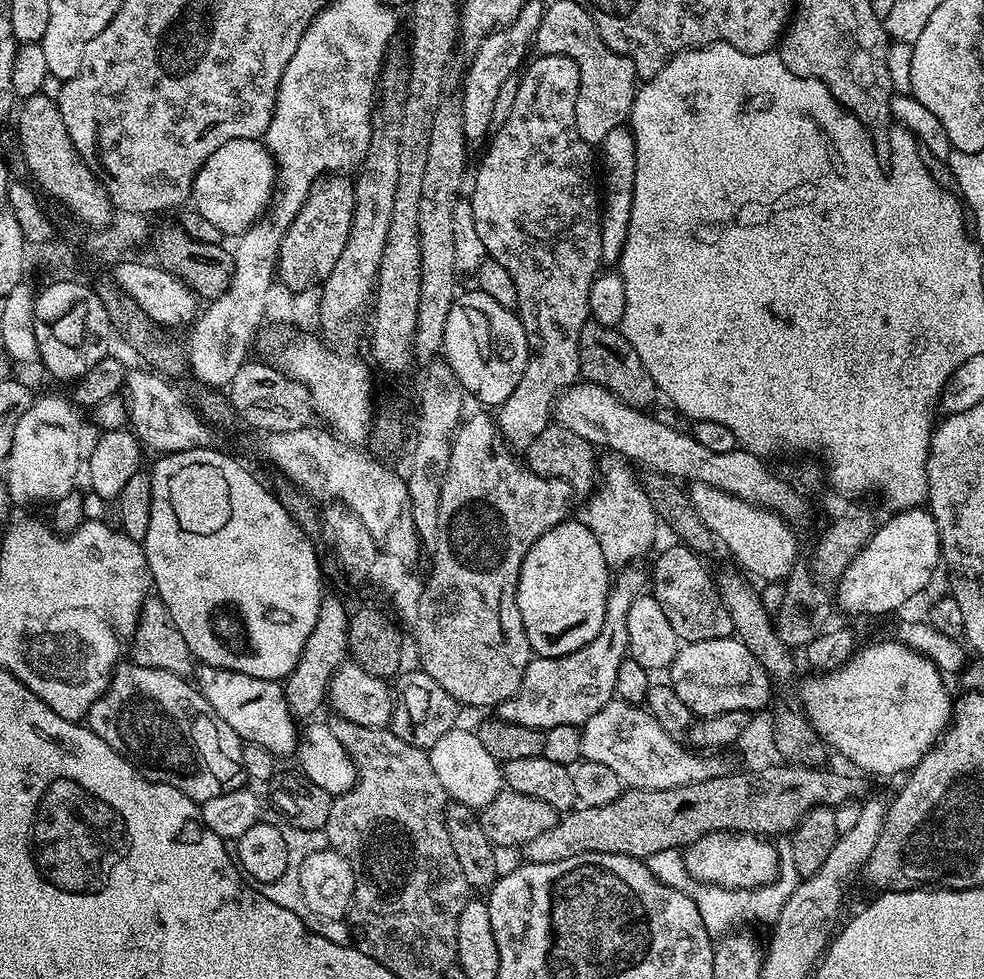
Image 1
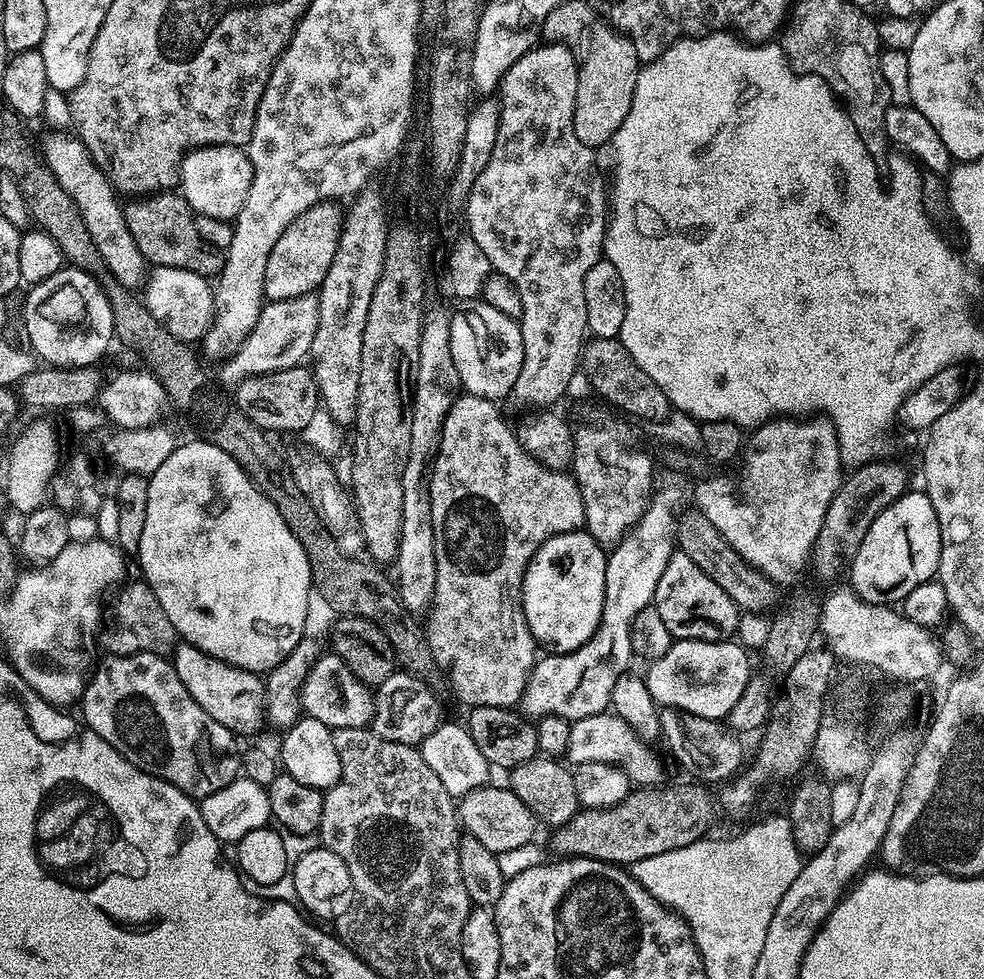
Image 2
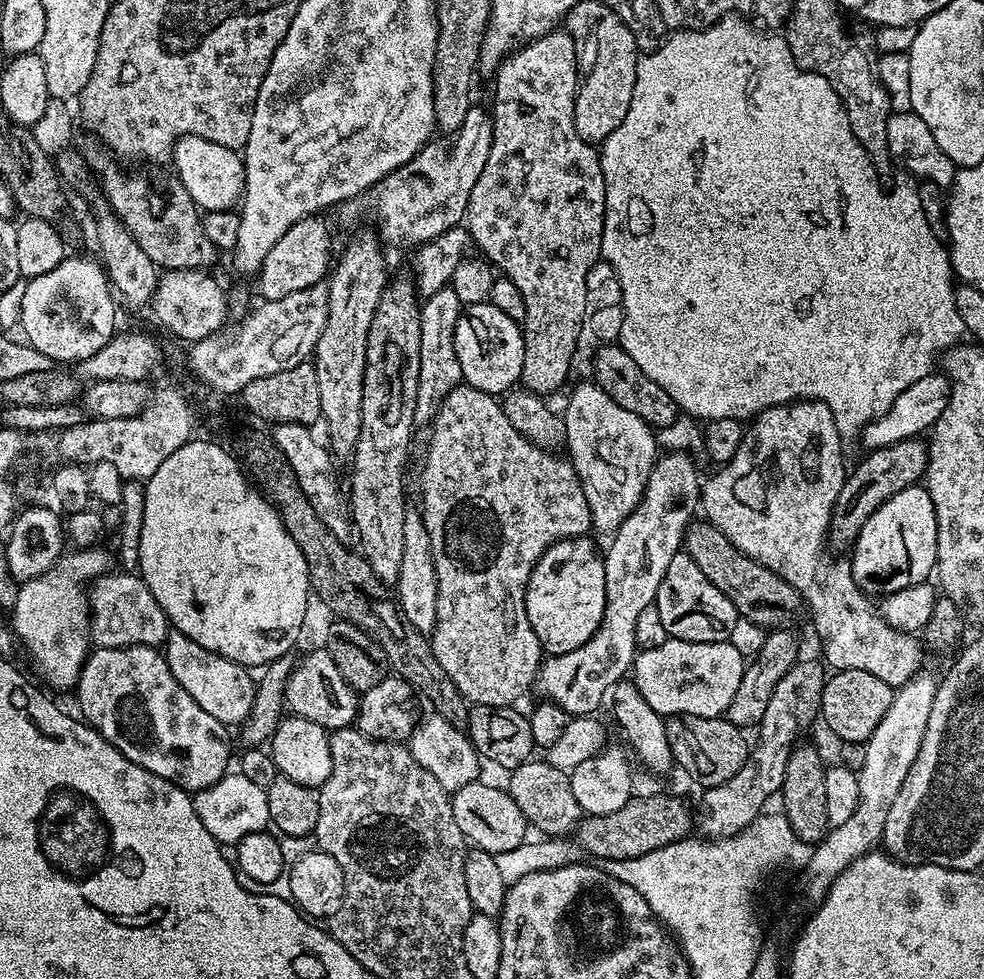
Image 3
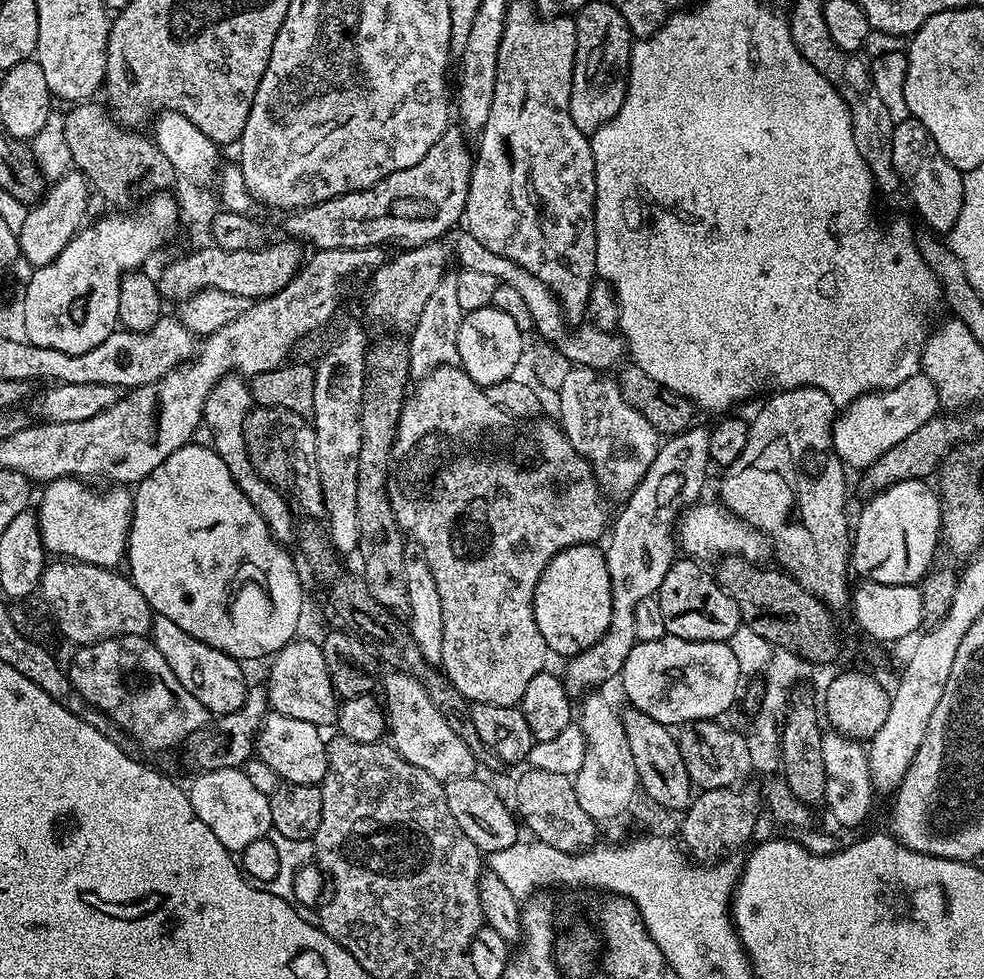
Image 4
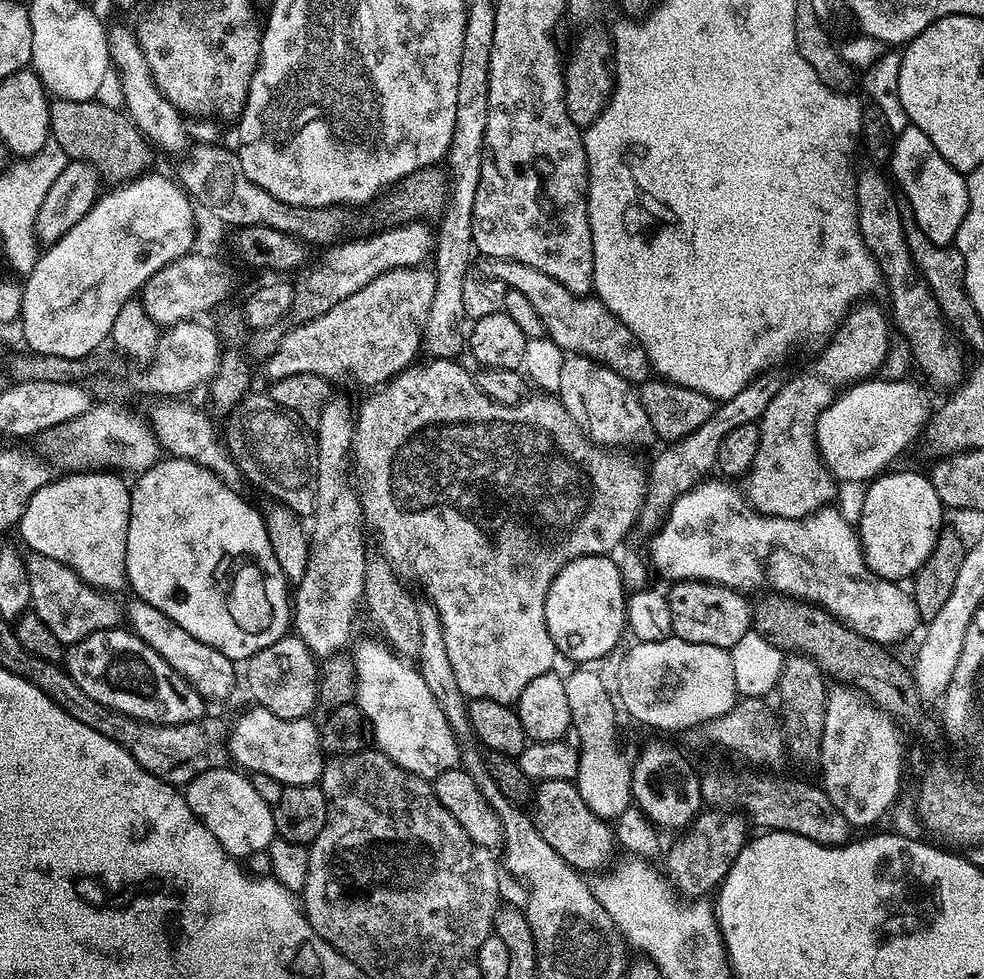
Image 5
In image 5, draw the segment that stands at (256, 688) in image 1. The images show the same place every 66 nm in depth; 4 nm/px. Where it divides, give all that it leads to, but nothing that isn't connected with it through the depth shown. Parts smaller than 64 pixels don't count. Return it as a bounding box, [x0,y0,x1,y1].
[126,598,237,702]

